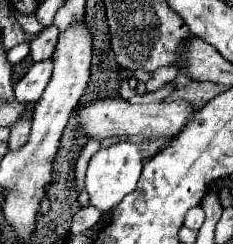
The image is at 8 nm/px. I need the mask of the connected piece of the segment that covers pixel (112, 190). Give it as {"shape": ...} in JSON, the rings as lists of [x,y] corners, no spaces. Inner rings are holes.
{"shape":[[[119,142],[115,146],[109,148],[101,148],[89,162],[87,168],[87,192],[91,198],[91,204],[95,208],[99,208],[101,212],[109,212],[113,210],[127,194],[131,194],[137,186],[137,180],[141,176],[141,168],[143,168],[143,158],[139,154],[137,144],[133,142]]]}

